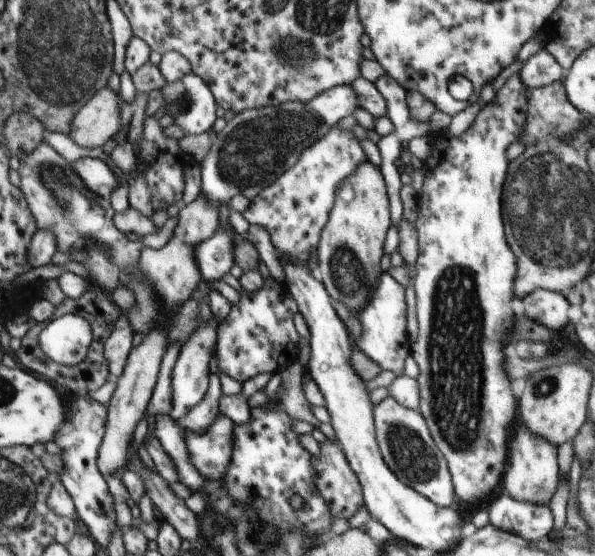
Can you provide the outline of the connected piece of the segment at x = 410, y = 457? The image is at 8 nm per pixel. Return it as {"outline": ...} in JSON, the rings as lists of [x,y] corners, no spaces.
{"outline":[[[392,397],[375,404],[372,413],[380,453],[392,473],[436,505],[450,507],[457,497],[448,463],[438,449],[422,413],[402,407]]]}

